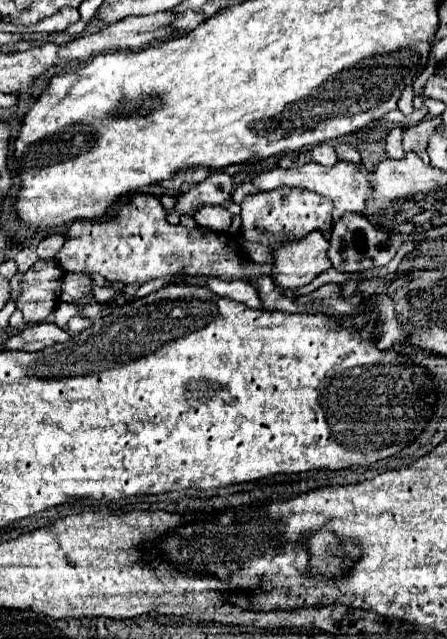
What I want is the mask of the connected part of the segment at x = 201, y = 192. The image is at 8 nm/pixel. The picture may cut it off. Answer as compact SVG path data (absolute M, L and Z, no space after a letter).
M214 173L200 185L192 187L188 193L176 197L176 205L172 211L178 215L194 215L194 211L202 205L226 205L232 195L232 177L226 173Z

